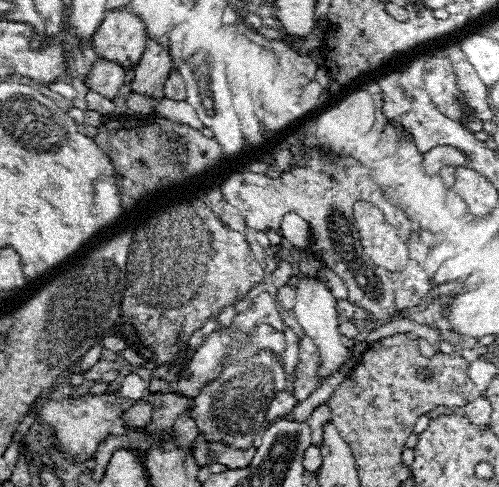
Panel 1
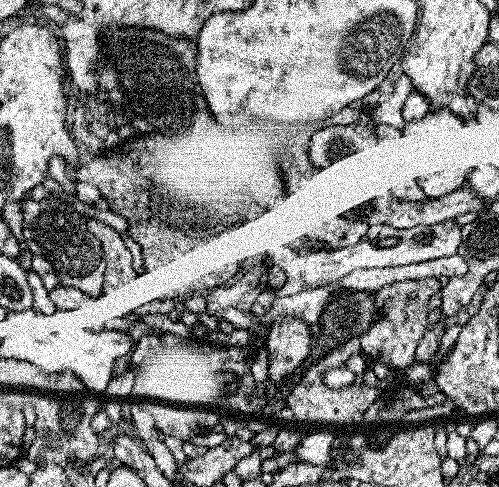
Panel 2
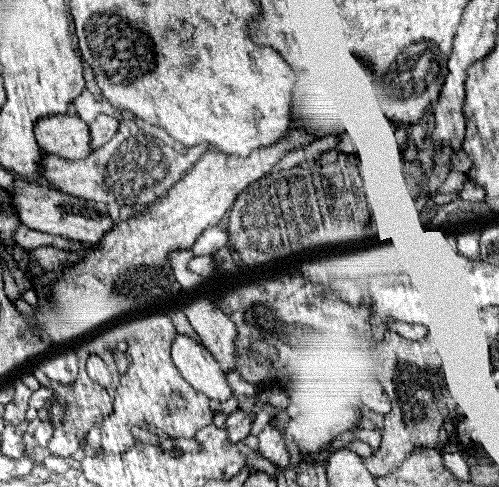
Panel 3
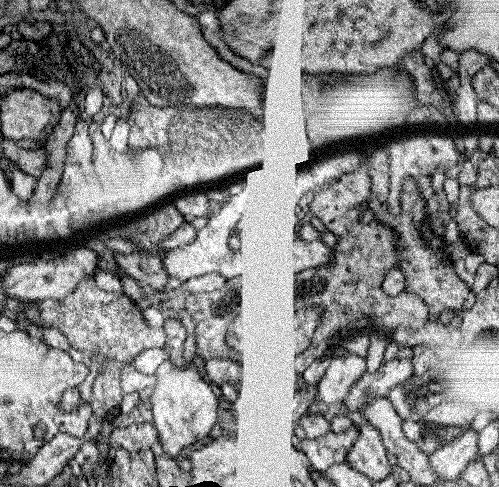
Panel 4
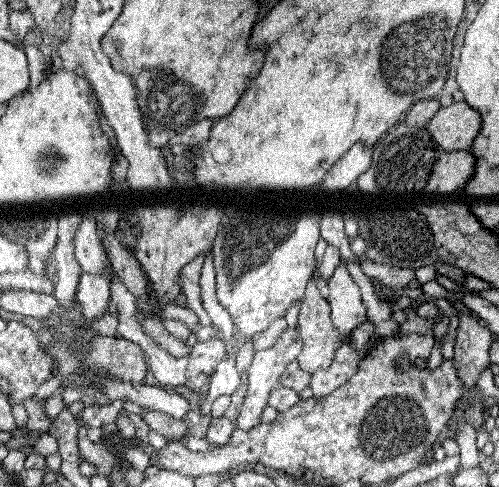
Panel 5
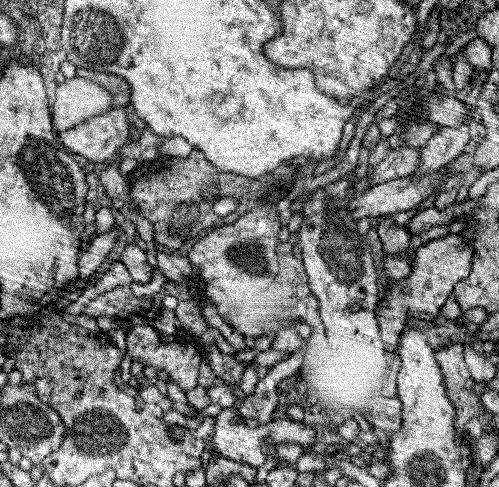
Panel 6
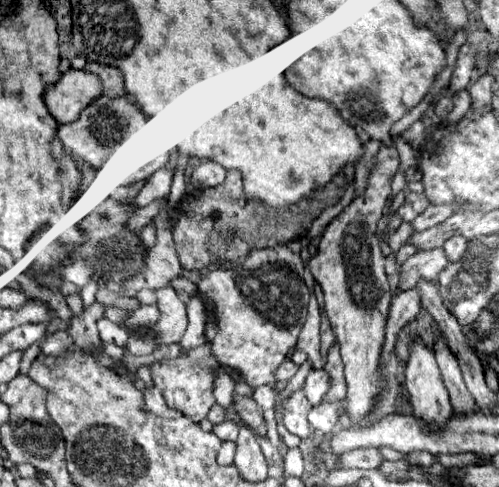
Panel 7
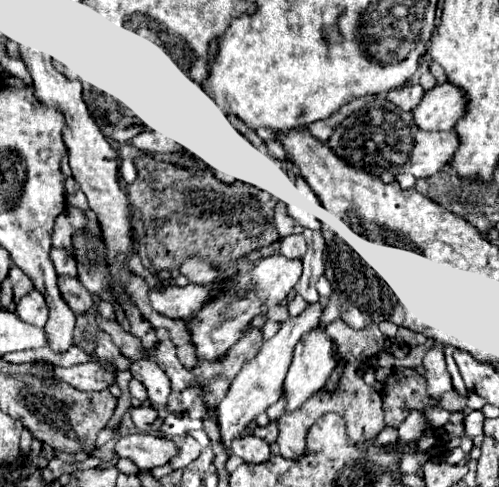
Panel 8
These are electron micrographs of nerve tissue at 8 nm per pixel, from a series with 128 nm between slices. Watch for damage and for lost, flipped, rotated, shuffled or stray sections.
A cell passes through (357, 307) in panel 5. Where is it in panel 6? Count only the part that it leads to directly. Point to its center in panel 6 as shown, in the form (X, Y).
(133, 256)

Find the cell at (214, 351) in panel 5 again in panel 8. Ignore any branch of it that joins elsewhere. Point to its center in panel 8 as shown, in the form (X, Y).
(210, 382)

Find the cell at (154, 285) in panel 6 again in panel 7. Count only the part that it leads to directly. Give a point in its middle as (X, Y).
(143, 319)

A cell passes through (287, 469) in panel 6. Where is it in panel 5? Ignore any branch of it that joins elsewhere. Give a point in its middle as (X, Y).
(263, 259)

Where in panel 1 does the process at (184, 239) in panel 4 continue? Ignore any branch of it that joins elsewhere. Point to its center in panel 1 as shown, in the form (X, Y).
(286, 296)

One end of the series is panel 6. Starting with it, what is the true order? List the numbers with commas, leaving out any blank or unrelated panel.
6, 7, 5, 8, 3, 2, 1, 4

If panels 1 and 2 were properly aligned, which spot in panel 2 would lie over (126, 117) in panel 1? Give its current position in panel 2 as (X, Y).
(378, 127)

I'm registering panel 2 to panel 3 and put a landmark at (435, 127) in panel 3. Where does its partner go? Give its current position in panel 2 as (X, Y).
(85, 132)

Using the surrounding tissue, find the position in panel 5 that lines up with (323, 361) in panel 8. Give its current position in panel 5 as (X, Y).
(355, 314)

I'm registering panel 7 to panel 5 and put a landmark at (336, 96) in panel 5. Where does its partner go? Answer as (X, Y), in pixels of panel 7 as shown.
(175, 56)

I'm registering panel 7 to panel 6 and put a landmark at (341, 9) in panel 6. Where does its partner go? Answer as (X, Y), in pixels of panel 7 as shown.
(379, 45)

